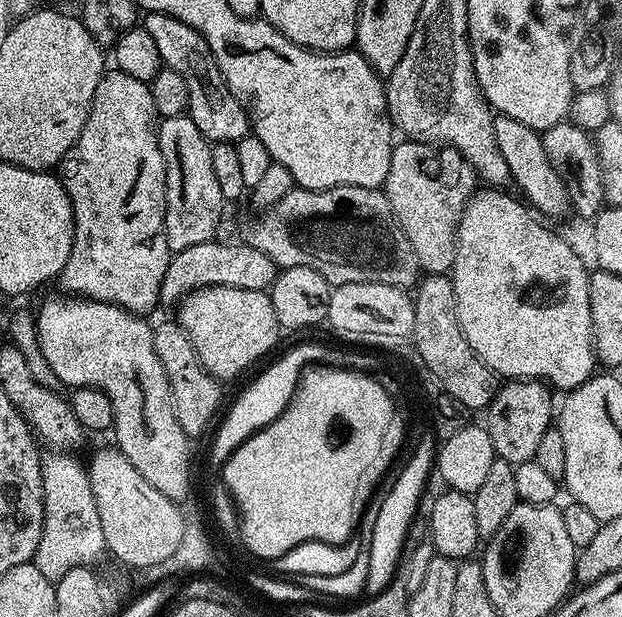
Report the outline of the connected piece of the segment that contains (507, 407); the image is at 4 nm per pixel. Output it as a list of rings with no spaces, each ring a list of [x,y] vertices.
[[[509,379],[505,386],[497,387],[496,396],[486,409],[486,427],[497,457],[517,465],[533,459],[538,442],[554,424],[554,404],[549,385],[539,380]]]

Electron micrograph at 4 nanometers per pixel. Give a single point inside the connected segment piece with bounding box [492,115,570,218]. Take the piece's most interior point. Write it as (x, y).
(524, 149)

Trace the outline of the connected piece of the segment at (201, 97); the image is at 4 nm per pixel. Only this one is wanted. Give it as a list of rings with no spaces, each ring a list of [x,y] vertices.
[[[149,12],[143,17],[142,27],[148,31],[150,38],[158,46],[158,54],[163,67],[182,74],[182,82],[186,82],[188,91],[188,110],[186,115],[198,126],[205,140],[209,142],[235,142],[249,135],[250,125],[244,107],[230,94],[214,58],[210,54],[210,46],[186,22],[178,22],[178,18],[170,18],[161,12]]]

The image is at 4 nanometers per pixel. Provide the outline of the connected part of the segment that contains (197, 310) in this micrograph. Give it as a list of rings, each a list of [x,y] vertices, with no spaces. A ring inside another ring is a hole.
[[[210,286],[188,293],[178,305],[178,323],[196,347],[202,366],[210,375],[227,382],[260,360],[282,335],[267,291],[242,290],[234,286]]]

